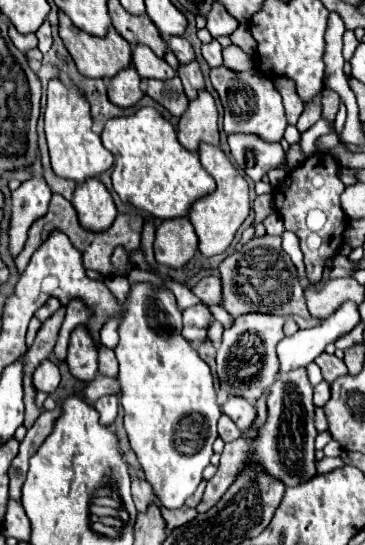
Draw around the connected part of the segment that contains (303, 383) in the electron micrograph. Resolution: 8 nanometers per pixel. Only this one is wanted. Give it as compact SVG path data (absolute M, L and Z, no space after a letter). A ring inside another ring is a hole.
M304 368L280 374L270 388L266 406L268 406L268 418L254 432L254 436L248 436L248 438L242 436L224 446L218 472L214 474L212 480L208 480L202 502L196 508L198 512L208 512L224 496L224 492L236 480L244 464L260 464L268 476L280 480L284 486L298 486L302 482L308 482L312 476L316 476L316 468L318 472L330 472L334 468L346 466L342 458L324 458L320 462L314 462L314 438L318 430L314 426L312 384ZM298 424L300 424L300 430L298 430Z

